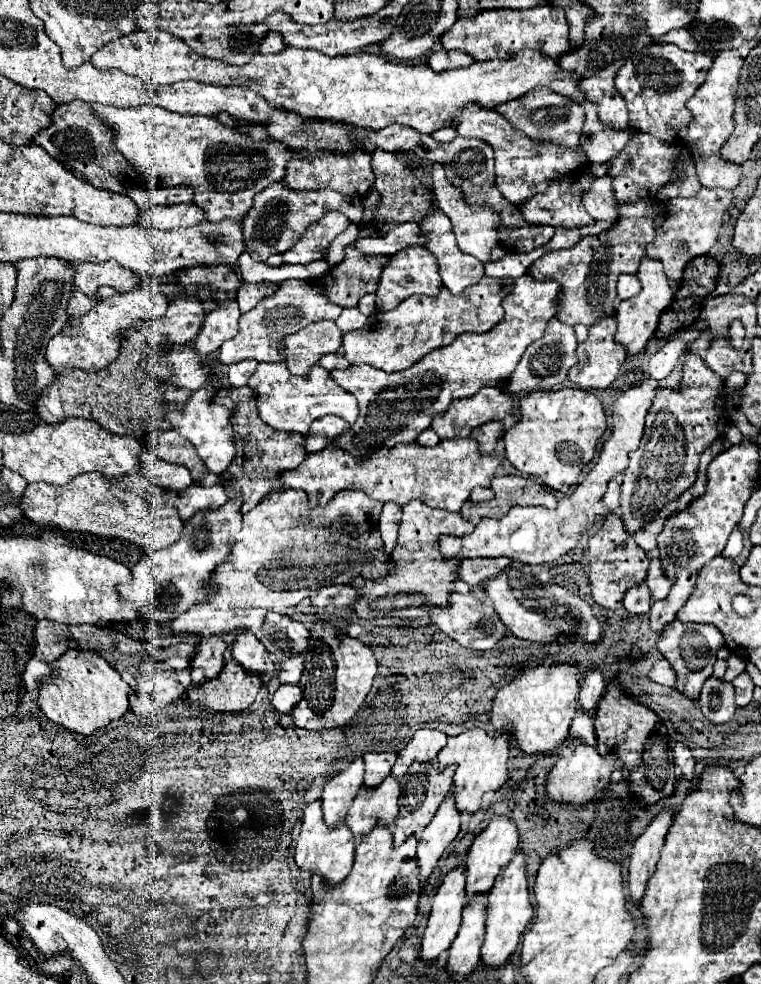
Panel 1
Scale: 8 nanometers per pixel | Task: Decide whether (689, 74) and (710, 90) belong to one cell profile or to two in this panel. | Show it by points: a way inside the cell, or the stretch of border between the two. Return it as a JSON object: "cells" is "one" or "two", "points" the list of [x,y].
{"cells":"two","points":[[683,146],[688,126],[693,120],[693,114],[687,107],[688,100],[695,96],[696,90],[704,83],[708,70],[713,66],[714,57]]}

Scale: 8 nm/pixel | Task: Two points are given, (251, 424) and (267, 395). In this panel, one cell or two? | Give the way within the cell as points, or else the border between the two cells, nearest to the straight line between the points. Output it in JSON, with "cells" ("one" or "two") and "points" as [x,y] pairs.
{"cells":"two","points":[[248,385],[256,391],[258,412],[260,413],[260,418],[266,424],[269,424],[276,430],[307,435]]}

